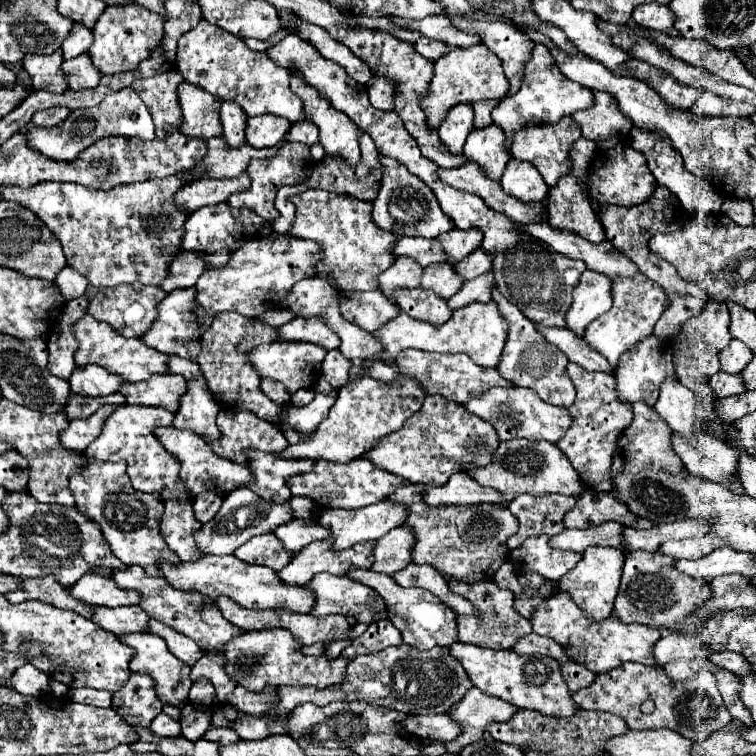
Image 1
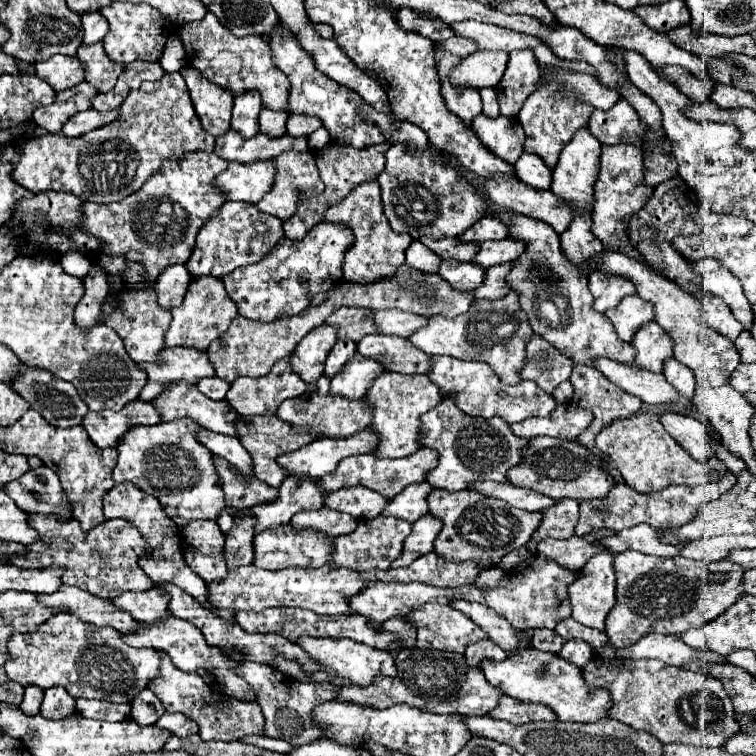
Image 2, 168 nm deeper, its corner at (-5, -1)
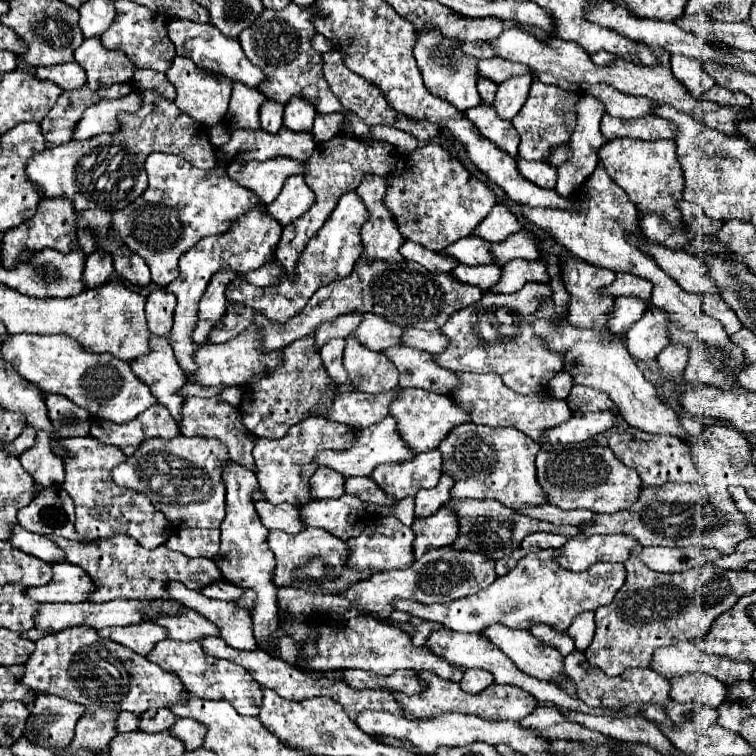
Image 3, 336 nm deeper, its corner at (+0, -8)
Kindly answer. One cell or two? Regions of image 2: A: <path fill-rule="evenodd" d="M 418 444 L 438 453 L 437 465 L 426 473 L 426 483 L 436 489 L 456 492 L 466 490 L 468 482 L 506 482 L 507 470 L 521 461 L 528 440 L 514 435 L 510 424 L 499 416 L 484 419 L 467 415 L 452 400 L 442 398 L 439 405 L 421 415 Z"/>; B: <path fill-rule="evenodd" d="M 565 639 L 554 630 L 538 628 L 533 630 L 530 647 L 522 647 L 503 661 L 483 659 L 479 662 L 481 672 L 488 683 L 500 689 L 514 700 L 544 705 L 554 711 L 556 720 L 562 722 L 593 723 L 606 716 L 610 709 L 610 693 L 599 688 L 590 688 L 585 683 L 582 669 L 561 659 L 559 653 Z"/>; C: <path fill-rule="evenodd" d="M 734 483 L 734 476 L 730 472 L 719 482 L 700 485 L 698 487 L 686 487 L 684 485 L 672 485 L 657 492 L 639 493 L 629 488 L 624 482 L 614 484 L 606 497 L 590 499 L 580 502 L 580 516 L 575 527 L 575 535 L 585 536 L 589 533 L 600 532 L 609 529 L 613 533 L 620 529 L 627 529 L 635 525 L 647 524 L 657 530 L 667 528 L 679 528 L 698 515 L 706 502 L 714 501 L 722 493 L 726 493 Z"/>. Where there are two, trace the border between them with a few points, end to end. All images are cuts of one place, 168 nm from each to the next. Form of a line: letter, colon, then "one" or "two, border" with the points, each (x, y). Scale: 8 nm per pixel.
A: one
B: two, border (531, 646), (541, 650), (552, 651), (555, 654)
C: one

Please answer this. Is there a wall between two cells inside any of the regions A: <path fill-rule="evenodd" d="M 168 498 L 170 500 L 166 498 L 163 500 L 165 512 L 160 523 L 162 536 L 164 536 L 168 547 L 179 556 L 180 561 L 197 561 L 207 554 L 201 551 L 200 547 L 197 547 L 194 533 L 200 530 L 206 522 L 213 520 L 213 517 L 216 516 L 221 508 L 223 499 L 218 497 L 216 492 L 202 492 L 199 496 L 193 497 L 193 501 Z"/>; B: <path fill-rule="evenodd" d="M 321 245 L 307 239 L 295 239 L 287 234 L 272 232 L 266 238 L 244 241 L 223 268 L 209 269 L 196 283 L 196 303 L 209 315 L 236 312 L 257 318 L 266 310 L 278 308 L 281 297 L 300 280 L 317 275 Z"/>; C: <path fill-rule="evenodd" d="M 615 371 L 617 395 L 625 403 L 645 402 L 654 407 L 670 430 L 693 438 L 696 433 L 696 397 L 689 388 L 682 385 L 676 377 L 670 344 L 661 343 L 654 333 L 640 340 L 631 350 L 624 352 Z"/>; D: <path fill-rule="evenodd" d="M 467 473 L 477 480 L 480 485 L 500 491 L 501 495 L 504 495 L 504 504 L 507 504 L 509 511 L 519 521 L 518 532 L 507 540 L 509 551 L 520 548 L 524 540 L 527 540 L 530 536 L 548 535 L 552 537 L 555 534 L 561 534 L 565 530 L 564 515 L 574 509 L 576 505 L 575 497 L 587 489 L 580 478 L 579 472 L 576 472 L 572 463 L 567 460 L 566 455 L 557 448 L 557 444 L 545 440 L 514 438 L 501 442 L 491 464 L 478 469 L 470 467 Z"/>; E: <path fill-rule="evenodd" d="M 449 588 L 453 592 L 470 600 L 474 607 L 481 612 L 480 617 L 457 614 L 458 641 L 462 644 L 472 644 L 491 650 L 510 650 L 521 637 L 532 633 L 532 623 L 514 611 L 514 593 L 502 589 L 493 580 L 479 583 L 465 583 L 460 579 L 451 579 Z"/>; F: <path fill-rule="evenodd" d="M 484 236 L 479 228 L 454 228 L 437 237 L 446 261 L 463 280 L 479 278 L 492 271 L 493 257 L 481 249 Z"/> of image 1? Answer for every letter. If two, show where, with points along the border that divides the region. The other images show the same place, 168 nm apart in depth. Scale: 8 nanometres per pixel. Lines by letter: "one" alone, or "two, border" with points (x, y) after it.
A: two, border (193, 501), (192, 511), (202, 525)
B: one
C: two, border (674, 379), (666, 378), (660, 384), (657, 398), (653, 403), (654, 406)
D: two, border (574, 497), (557, 492), (541, 495), (520, 493), (508, 504)
E: one
F: two, border (480, 248), (477, 247), (453, 265)

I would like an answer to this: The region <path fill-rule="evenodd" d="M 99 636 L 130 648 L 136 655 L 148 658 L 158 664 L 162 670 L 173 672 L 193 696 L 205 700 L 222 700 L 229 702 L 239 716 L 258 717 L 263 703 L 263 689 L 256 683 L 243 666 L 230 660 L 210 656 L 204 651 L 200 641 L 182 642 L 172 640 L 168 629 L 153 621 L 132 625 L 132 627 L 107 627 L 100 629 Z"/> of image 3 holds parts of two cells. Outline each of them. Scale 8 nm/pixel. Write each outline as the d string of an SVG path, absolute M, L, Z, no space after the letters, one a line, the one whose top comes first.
M153 621L132 627L107 627L100 629L99 636L130 648L136 655L145 657L162 640L168 639L168 629Z
M168 639L162 640L145 656L150 662L158 664L162 670L173 672L193 696L205 700L222 700L229 702L239 716L258 717L263 703L263 689L256 683L243 666L230 660L210 656L204 651L200 641L182 642Z

